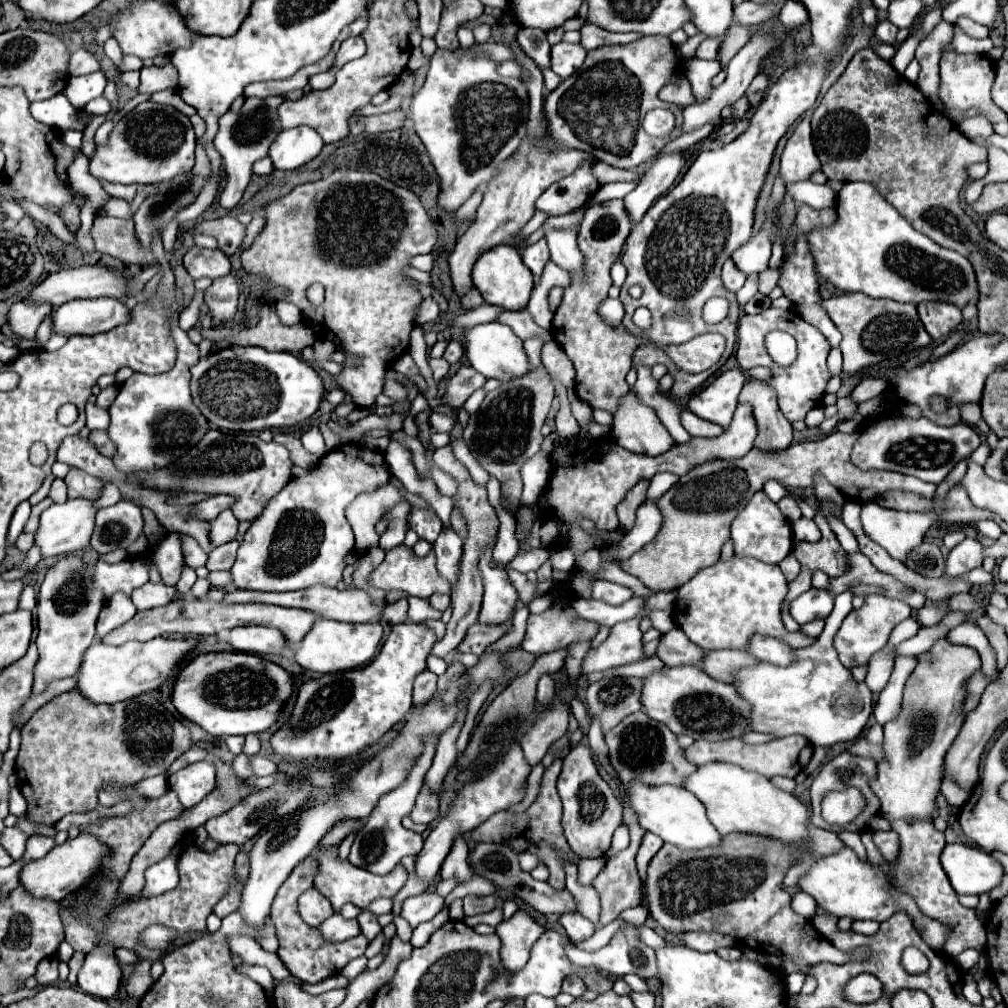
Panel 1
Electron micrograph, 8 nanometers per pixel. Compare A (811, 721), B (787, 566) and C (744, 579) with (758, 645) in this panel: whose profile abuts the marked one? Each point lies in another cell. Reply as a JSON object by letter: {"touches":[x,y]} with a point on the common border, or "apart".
{"A":{"touches":[780,665]},"B":"apart","C":{"touches":[772,636]}}

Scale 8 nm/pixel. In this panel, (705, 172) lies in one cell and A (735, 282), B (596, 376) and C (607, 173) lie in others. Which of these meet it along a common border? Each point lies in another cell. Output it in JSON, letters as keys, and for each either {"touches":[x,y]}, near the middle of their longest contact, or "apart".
{"A":{"touches":[721,278]},"B":{"touches":[639,347]},"C":"apart"}

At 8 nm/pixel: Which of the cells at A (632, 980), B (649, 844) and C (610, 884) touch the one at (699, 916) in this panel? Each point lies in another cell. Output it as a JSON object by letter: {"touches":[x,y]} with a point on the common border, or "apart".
{"A":"apart","B":{"touches":[654,855]},"C":{"touches":[643,892]}}

